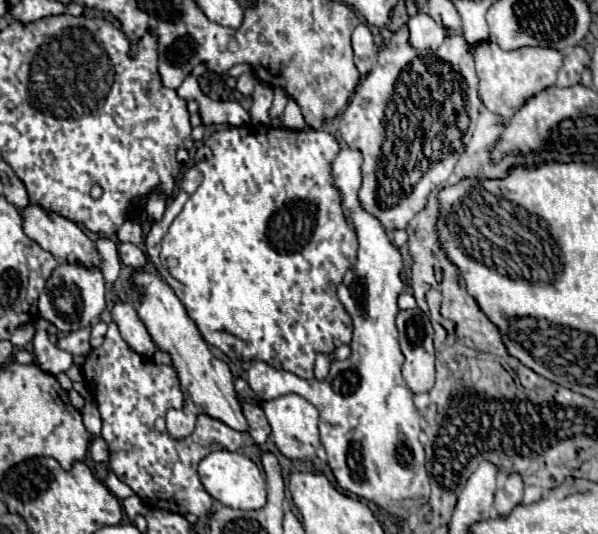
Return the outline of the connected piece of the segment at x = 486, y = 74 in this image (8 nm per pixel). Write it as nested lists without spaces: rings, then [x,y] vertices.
[[[483,41],[475,47],[475,65],[479,75],[479,97],[483,105],[509,119],[513,117],[531,97],[555,85],[559,65],[563,63],[563,53],[549,47],[521,47],[515,51],[503,51],[491,41]]]

